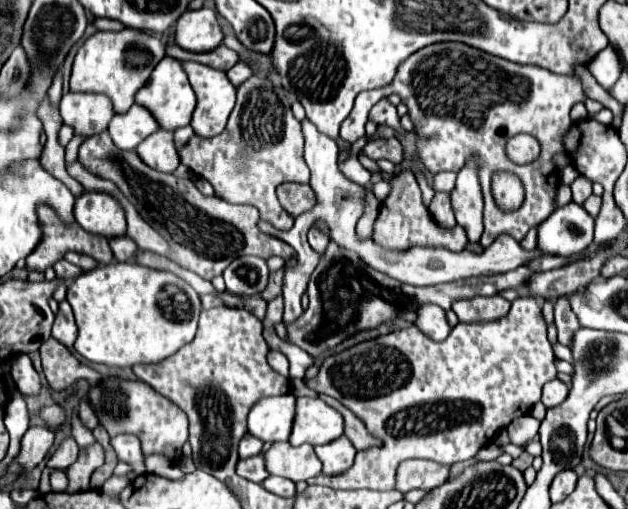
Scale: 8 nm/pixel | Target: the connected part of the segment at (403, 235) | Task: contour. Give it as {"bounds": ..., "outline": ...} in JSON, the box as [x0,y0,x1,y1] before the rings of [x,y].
{"bounds":[373,171,467,251],"outline":[[[401,171],[399,175],[393,175],[389,179],[391,191],[383,199],[379,215],[375,219],[373,227],[373,239],[391,249],[407,249],[407,247],[447,247],[451,251],[463,251],[467,247],[467,235],[465,231],[457,225],[455,229],[443,229],[439,227],[433,217],[427,213],[423,199],[421,199],[421,189],[409,171]]]}

